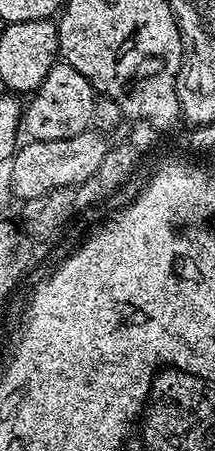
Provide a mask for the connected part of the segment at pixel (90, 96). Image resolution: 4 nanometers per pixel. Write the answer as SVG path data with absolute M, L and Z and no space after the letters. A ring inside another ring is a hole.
M63 61L54 63L30 99L33 100L26 102L23 107L23 131L29 134L26 136L30 140L59 141L63 137L75 137L90 130L95 92L87 77L83 77L83 73L75 73L71 65Z

